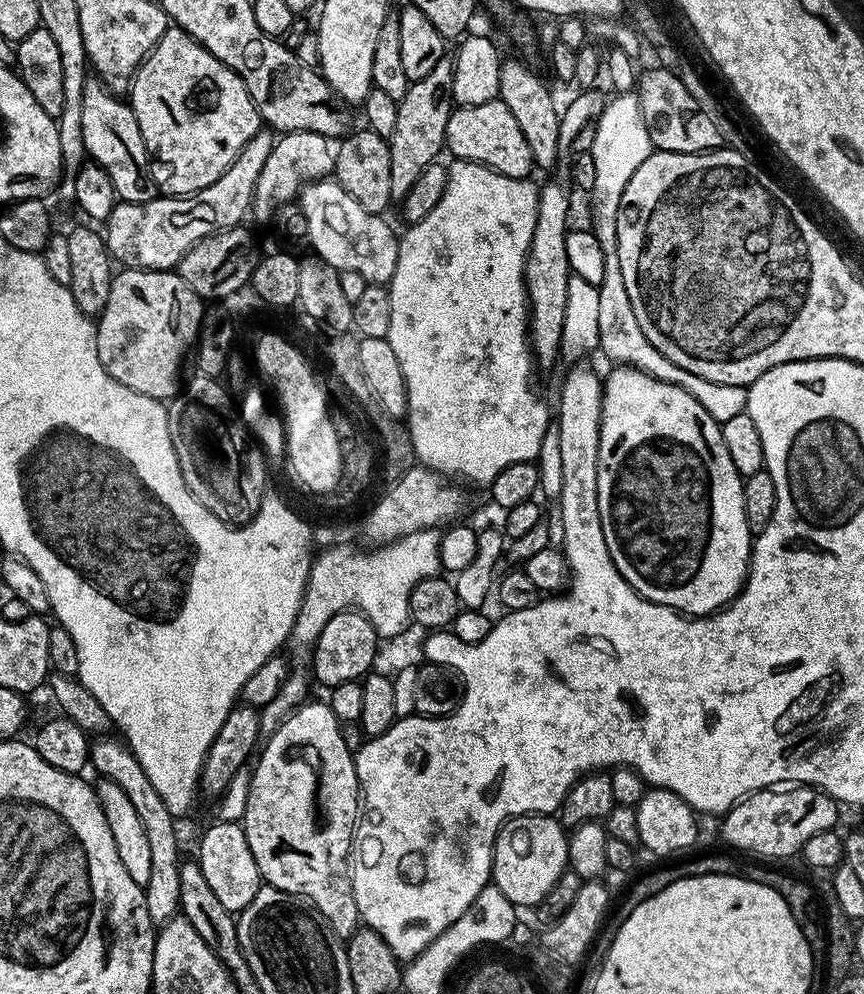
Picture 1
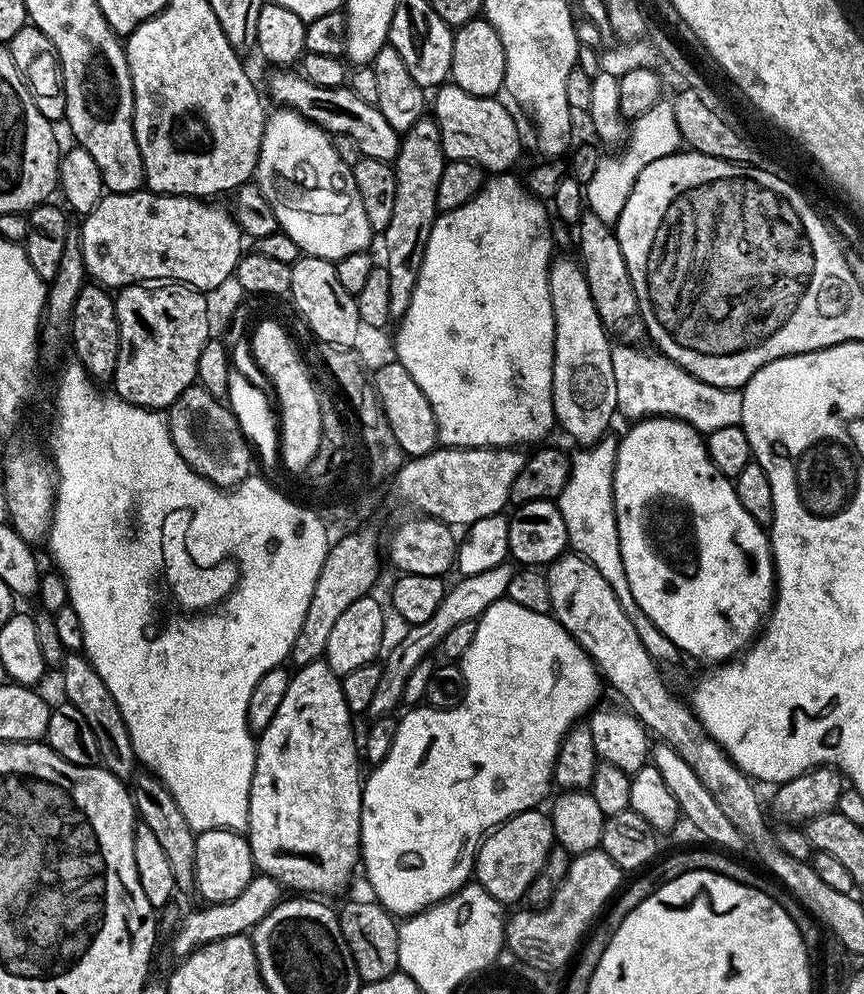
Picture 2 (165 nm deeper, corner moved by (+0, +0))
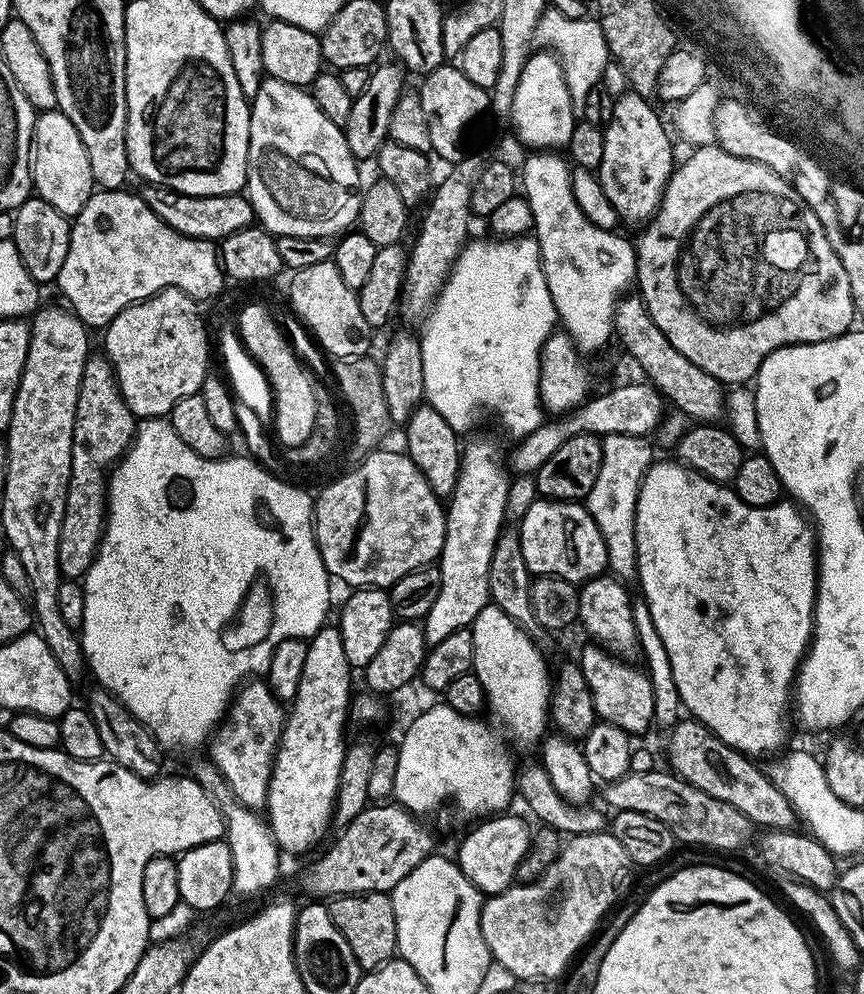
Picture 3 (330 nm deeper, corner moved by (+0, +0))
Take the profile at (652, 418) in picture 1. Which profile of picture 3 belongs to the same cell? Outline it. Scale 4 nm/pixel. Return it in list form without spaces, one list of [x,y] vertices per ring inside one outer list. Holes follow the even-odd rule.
[[[669,458],[669,460],[659,460],[660,459],[657,459],[655,462],[651,463],[645,470],[645,474],[641,478],[640,490],[637,494],[635,518],[637,548],[636,572],[638,573],[638,579],[640,578],[640,588],[642,590],[640,592],[642,593],[643,600],[648,604],[649,612],[653,618],[653,624],[657,628],[666,654],[669,656],[670,670],[673,672],[674,682],[677,684],[677,692],[680,695],[681,705],[683,705],[687,711],[689,708],[689,710],[692,711],[689,713],[691,713],[695,719],[699,720],[700,723],[706,725],[724,744],[729,744],[730,747],[736,748],[749,758],[761,758],[760,756],[768,755],[768,757],[771,757],[773,754],[779,753],[781,749],[785,747],[783,744],[784,739],[788,736],[787,712],[788,708],[790,712],[790,697],[794,692],[794,681],[800,667],[800,662],[804,659],[804,654],[808,651],[812,639],[812,615],[814,614],[814,606],[816,605],[816,569],[818,567],[818,549],[813,525],[810,523],[809,517],[805,515],[795,503],[787,502],[788,504],[784,504],[785,502],[777,502],[773,504],[771,508],[751,508],[750,506],[746,506],[746,502],[742,502],[738,499],[735,491],[733,491],[731,487],[719,484],[718,481],[711,480],[705,476],[700,476],[693,468],[687,468],[686,465],[677,462],[675,459]]]

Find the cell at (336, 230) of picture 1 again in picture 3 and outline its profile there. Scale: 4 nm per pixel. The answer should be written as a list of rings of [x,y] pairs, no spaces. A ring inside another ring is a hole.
[[[265,78],[258,94],[250,102],[250,146],[248,147],[248,182],[246,195],[252,203],[255,219],[273,236],[339,237],[357,223],[360,215],[362,183],[358,162],[346,146],[344,129],[330,122],[314,102],[311,91]]]

